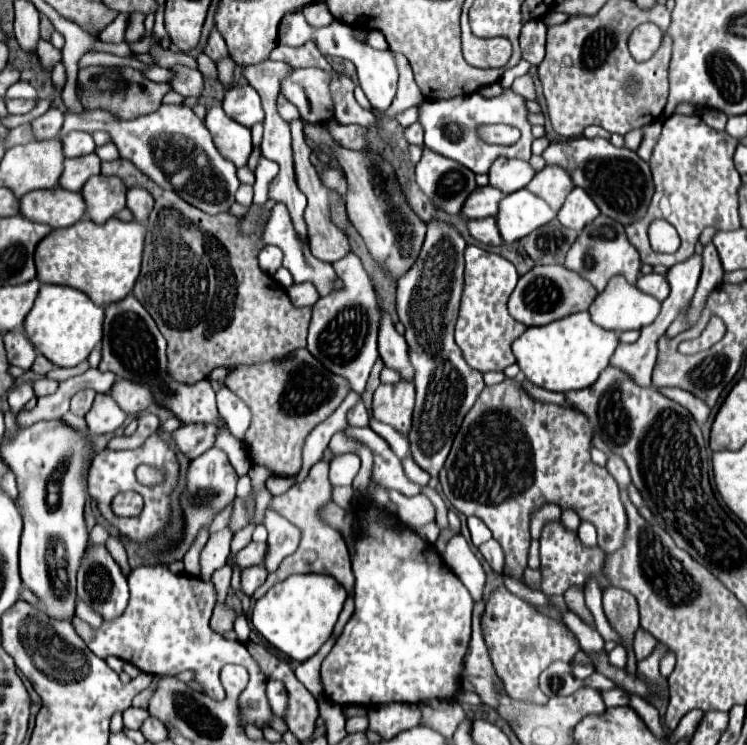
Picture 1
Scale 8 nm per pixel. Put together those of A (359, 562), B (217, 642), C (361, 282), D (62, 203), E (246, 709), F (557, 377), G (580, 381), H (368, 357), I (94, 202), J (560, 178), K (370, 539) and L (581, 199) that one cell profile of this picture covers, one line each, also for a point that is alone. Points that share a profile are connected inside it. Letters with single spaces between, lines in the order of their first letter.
A K
B E
C H
D
F G
I
J
L

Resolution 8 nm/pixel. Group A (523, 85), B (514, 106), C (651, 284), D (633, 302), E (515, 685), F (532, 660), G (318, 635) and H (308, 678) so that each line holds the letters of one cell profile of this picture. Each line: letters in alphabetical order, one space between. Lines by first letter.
A
B
C
D
E F
G
H

